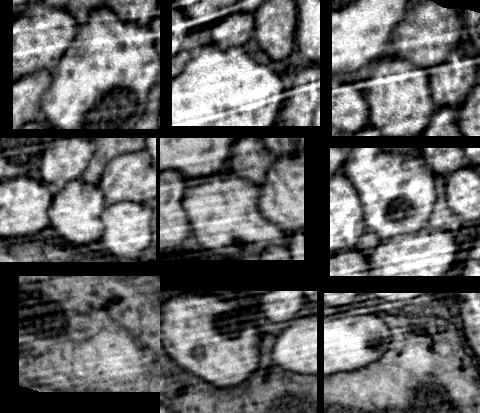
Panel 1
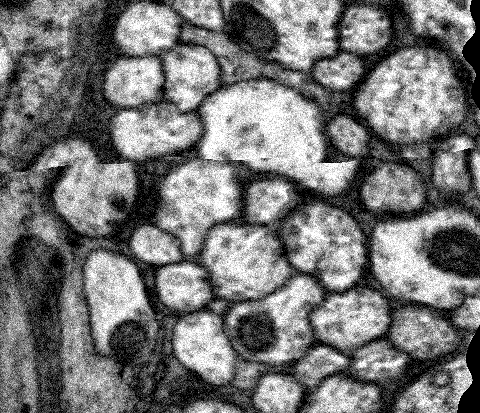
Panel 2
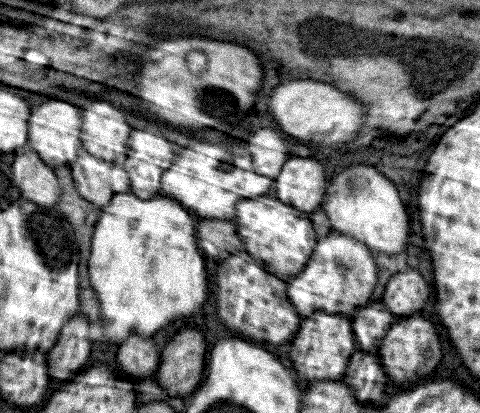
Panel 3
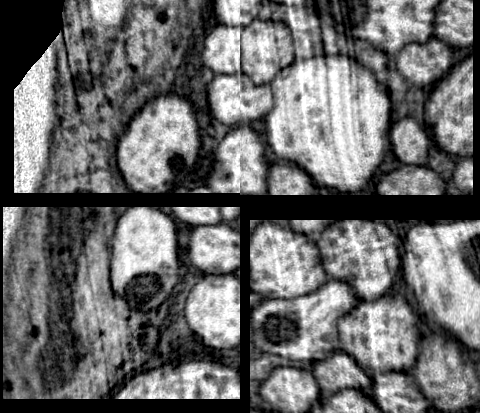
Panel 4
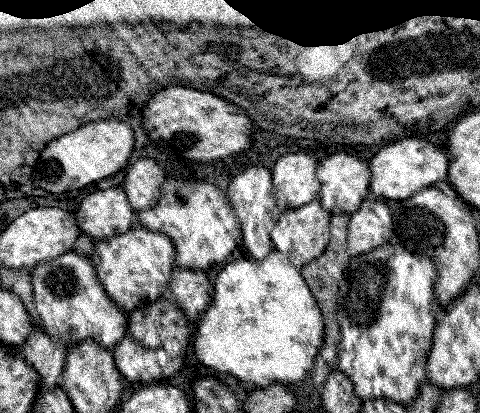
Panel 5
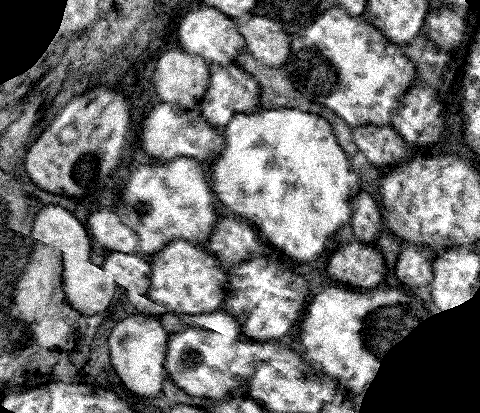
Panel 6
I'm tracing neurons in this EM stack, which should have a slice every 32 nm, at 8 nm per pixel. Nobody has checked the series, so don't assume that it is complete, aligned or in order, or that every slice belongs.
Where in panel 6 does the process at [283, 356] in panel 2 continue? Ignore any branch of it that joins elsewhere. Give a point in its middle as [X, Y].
[204, 362]

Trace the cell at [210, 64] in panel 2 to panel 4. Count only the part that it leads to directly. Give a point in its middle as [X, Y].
[267, 48]

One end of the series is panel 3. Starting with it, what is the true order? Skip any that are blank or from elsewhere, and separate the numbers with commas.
3, 6, 1, 5, 4, 2

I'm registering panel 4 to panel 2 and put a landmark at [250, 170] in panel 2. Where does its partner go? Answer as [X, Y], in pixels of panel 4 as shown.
[274, 153]

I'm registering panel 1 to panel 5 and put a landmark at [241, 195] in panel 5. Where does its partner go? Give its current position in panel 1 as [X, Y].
[176, 227]

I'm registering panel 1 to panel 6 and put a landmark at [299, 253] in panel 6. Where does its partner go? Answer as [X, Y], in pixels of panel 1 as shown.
[276, 92]

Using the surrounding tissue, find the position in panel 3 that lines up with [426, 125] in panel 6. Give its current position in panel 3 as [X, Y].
[24, 388]

